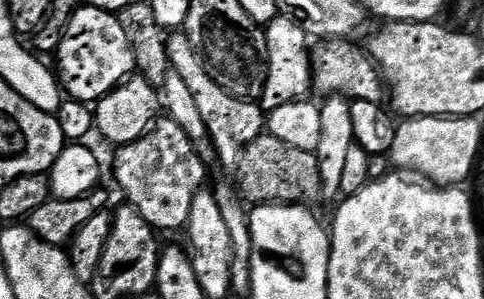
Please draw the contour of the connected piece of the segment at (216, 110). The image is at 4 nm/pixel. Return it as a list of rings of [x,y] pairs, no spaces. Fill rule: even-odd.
[[[183,32],[170,33],[166,39],[166,46],[174,75],[183,79],[183,84],[197,101],[199,112],[208,128],[210,140],[213,141],[217,151],[218,163],[229,167],[229,170],[236,169],[238,162],[241,161],[243,150],[266,131],[267,113],[261,109],[260,103],[235,98],[215,83],[207,74],[204,63],[198,58],[194,47],[191,46],[189,37]]]

